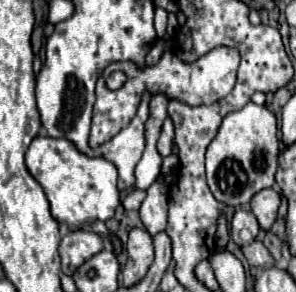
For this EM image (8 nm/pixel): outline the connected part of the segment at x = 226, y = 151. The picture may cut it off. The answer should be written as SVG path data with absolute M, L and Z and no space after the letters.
M250 101L242 109L228 113L206 151L206 177L212 195L228 207L242 207L248 205L254 193L272 187L278 167L278 145L276 117L266 107Z

